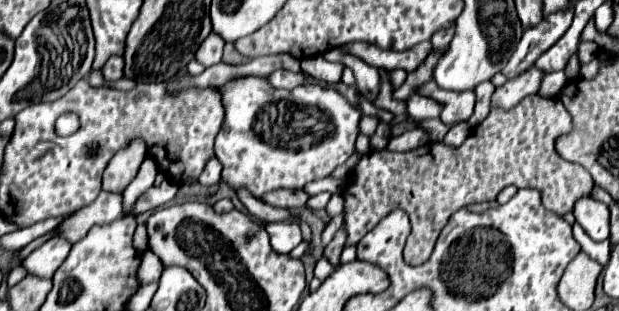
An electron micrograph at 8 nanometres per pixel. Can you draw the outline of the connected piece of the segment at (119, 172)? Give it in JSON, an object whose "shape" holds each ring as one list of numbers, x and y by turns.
{"shape":[[134,140,128,148,120,150,104,170,102,190,122,194,126,186,136,178,144,156,146,156,146,144,142,140]]}

